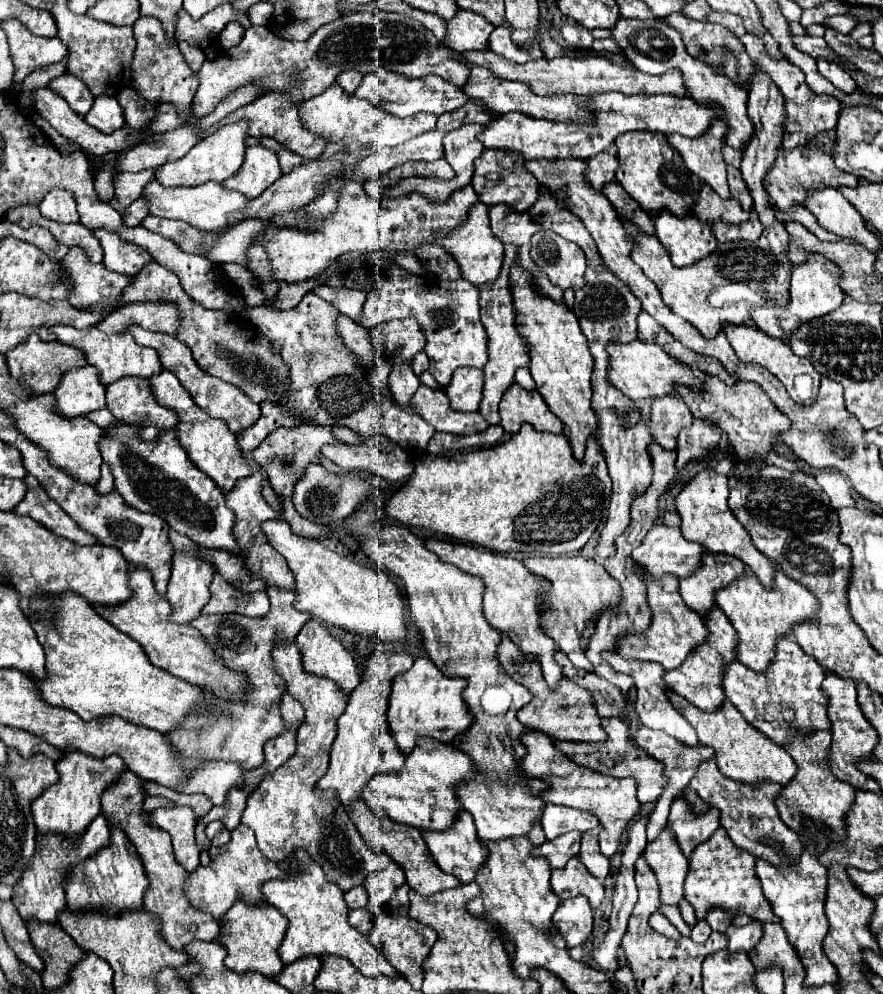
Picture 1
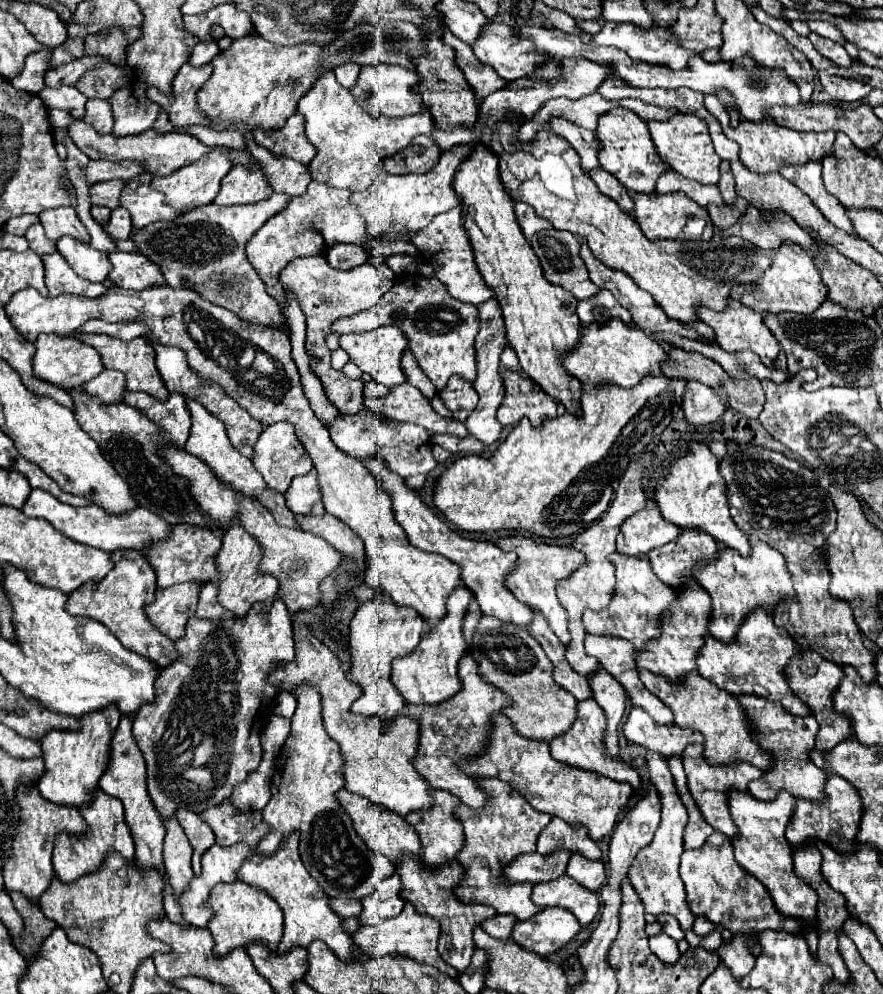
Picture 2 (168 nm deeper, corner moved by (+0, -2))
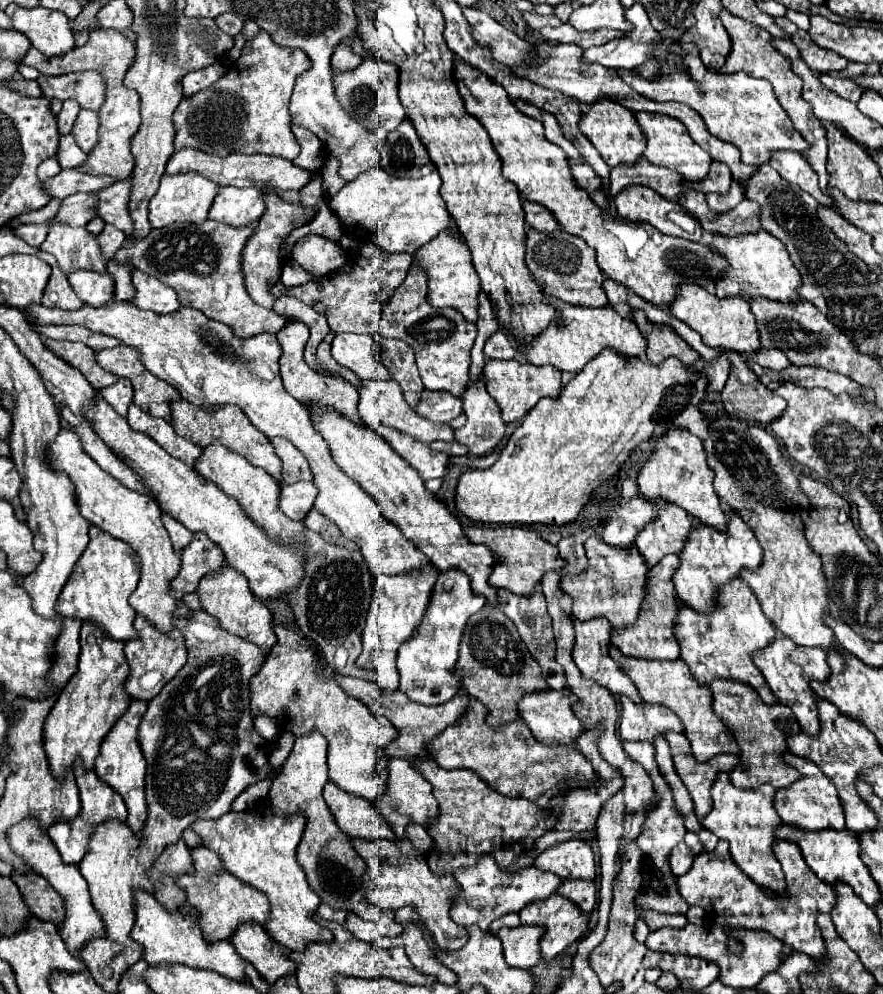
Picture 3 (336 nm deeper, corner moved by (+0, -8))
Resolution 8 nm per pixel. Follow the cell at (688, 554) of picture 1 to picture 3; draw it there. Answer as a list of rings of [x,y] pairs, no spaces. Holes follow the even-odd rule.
[[[635,496],[629,502],[619,502],[609,508],[609,520],[603,518],[605,526],[603,542],[615,548],[633,548],[635,536],[657,518],[657,508],[643,496]]]

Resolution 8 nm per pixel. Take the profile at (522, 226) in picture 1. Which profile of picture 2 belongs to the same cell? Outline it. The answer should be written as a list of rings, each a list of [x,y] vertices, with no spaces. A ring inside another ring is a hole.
[[[515,202],[515,214],[517,214],[519,226],[523,228],[523,234],[527,236],[527,240],[529,240],[535,232],[539,232],[539,230],[551,226],[551,222],[547,222],[547,218],[541,218],[541,216],[535,214],[533,206],[527,206],[527,204],[523,204],[523,202]]]

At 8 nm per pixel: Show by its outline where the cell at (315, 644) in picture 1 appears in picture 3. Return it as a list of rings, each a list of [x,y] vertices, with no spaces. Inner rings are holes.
[[[283,626],[275,628],[277,644],[263,664],[263,672],[251,682],[251,710],[255,716],[267,714],[279,724],[279,732],[293,732],[295,736],[317,728],[329,744],[329,780],[341,790],[365,798],[371,804],[387,792],[389,768],[385,748],[399,736],[387,718],[371,714],[371,710],[353,696],[347,696],[335,680],[323,674],[309,642]]]

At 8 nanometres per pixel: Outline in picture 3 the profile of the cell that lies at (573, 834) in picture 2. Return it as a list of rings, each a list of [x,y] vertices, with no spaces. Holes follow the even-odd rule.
[[[567,840],[535,858],[535,866],[561,878],[595,878],[595,854],[583,840]]]

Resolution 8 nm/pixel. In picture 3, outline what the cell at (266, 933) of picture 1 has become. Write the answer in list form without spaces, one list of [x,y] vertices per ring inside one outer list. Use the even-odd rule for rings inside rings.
[[[195,848],[191,850],[191,856],[195,864],[195,876],[181,876],[179,886],[185,888],[187,892],[187,904],[193,910],[197,910],[199,924],[203,928],[203,936],[207,942],[227,940],[235,934],[235,930],[241,924],[247,924],[247,922],[259,924],[263,928],[267,926],[271,906],[263,892],[247,884],[241,884],[241,880],[231,876],[229,872],[223,872],[223,876],[207,876],[207,868],[211,868],[211,864],[219,864],[219,856],[209,848]]]

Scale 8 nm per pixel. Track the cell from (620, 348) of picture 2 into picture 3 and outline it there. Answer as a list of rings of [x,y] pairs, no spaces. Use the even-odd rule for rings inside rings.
[[[561,304],[559,306],[563,326],[553,326],[547,328],[539,340],[531,342],[531,346],[521,346],[515,344],[515,348],[527,358],[527,362],[535,366],[555,366],[559,372],[571,372],[577,374],[583,370],[583,366],[599,356],[605,348],[615,350],[619,356],[625,360],[629,358],[645,358],[647,350],[647,340],[639,332],[637,324],[633,320],[623,320],[615,310],[611,308],[581,308],[581,306],[569,306]]]

